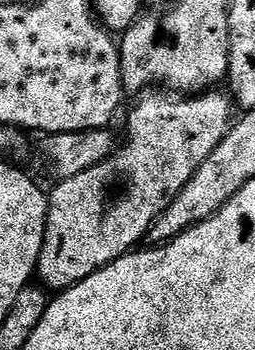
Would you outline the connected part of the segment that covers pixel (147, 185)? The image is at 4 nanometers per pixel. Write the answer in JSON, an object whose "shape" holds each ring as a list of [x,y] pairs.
{"shape":[[[174,91],[144,92],[136,100],[140,101],[132,107],[131,114],[127,117],[127,146],[124,149],[116,148],[111,156],[106,157],[101,163],[89,167],[87,171],[81,171],[72,177],[62,178],[58,182],[59,186],[53,191],[50,190],[49,200],[47,202],[47,230],[45,231],[45,239],[41,247],[39,268],[37,270],[38,280],[48,290],[62,291],[70,289],[71,286],[81,283],[86,277],[96,273],[98,269],[103,269],[106,265],[112,265],[117,258],[132,252],[140,244],[138,241],[140,240],[142,242],[146,238],[147,232],[151,229],[151,224],[166,211],[169,203],[173,203],[173,199],[181,191],[181,187],[185,187],[185,183],[189,183],[189,179],[193,179],[197,167],[201,167],[201,163],[205,163],[205,159],[209,159],[209,155],[217,147],[217,143],[221,143],[221,139],[227,134],[228,129],[233,124],[233,116],[231,117],[231,109],[233,110],[232,98],[226,92],[223,92],[224,94],[215,92],[219,91],[203,91],[198,95],[184,95]]]}

